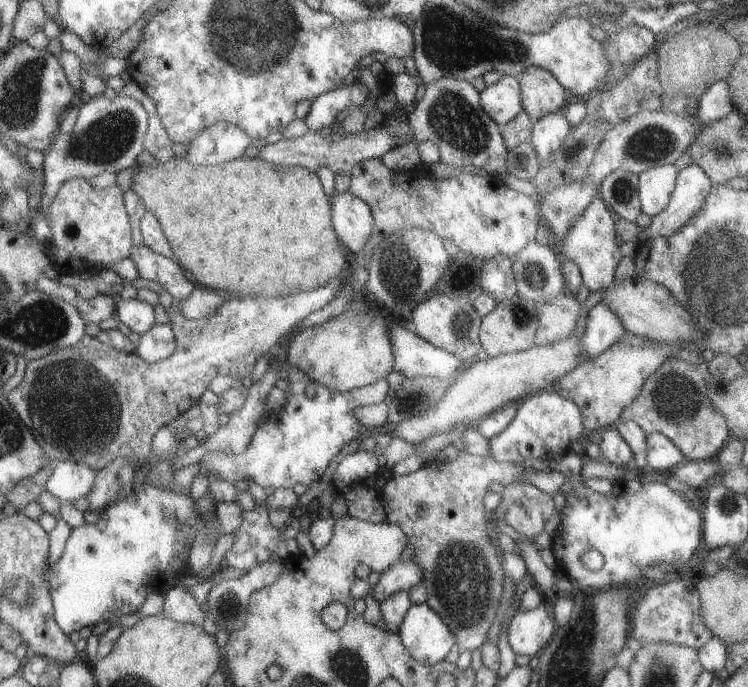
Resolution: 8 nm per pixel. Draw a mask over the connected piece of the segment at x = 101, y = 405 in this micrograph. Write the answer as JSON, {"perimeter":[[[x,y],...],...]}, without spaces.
{"perimeter":[[[335,277],[319,288],[284,297],[227,296],[225,304],[217,308],[215,314],[193,320],[187,320],[181,314],[180,304],[173,302],[170,317],[171,326],[177,333],[177,347],[168,359],[150,363],[137,353],[125,354],[96,337],[85,335],[77,344],[49,353],[41,360],[33,360],[27,366],[23,382],[10,390],[7,397],[51,459],[85,462],[99,471],[119,456],[135,456],[135,462],[142,465],[151,454],[157,431],[181,416],[183,411],[199,404],[199,398],[209,390],[207,386],[215,376],[249,377],[257,358],[274,349],[279,338],[293,330],[303,318],[323,309],[338,295],[340,285],[341,280]]]}

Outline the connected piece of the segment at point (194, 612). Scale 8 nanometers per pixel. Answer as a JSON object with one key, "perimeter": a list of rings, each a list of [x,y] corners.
{"perimeter":[[[181,585],[174,586],[165,596],[162,614],[177,622],[203,624],[206,612],[202,609],[199,600]]]}

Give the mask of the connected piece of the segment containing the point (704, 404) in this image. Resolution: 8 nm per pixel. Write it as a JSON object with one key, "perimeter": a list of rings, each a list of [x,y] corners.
{"perimeter":[[[668,358],[653,374],[647,376],[637,396],[623,408],[619,418],[636,424],[645,433],[659,433],[689,461],[715,458],[717,451],[729,439],[730,434],[719,412],[715,412],[707,398],[707,363],[689,364],[683,360]]]}

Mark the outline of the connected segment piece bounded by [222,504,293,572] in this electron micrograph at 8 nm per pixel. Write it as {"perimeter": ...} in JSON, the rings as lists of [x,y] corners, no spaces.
{"perimeter":[[[254,504],[251,510],[242,510],[239,518],[239,526],[231,532],[233,542],[225,550],[222,564],[239,568],[242,572],[247,572],[251,567],[257,566],[260,562],[273,560],[279,555],[283,555],[292,550],[293,542],[285,539],[283,530],[275,530],[269,524],[267,518],[268,508],[263,505]]]}

